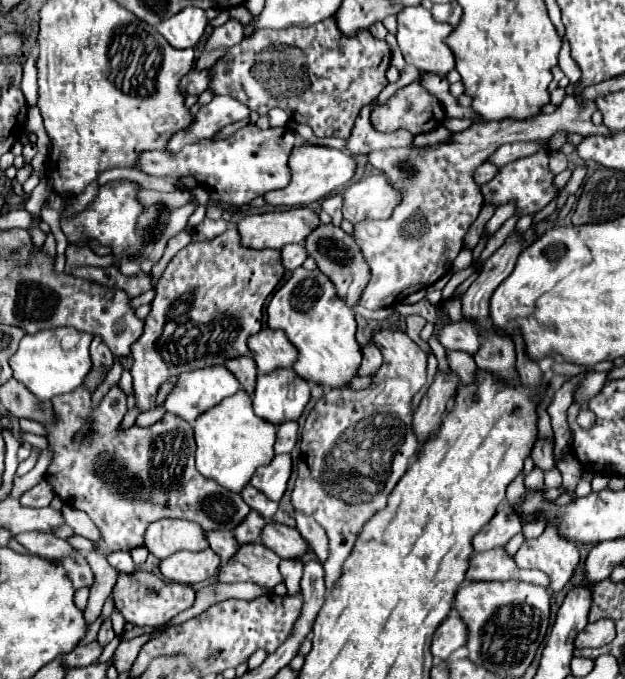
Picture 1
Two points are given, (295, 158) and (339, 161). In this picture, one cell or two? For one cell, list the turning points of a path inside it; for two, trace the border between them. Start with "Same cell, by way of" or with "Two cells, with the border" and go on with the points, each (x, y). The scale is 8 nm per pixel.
Same cell, by way of (332, 167)

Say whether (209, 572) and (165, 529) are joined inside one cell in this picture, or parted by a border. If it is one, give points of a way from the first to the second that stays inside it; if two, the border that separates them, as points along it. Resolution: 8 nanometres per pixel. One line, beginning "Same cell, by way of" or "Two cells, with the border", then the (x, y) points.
Two cells, with the border (160, 561), (164, 560), (165, 558), (168, 558), (169, 556), (172, 556), (173, 554), (175, 554), (175, 552), (202, 552), (206, 549), (210, 549)

